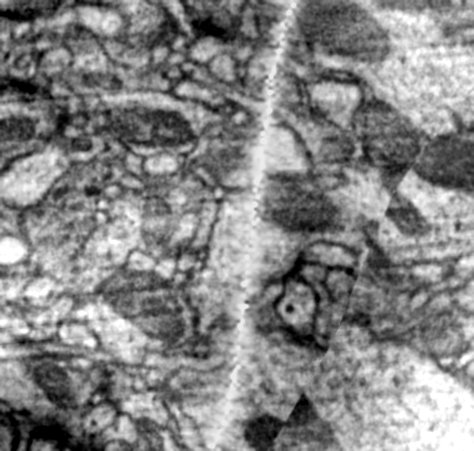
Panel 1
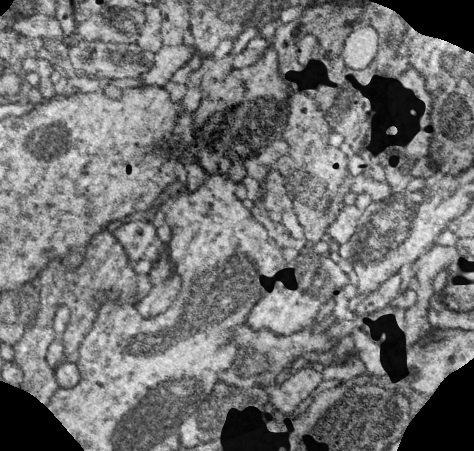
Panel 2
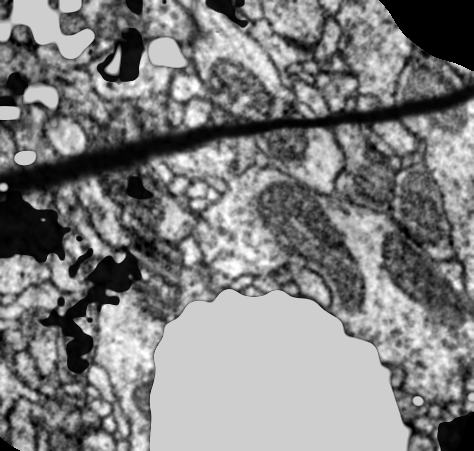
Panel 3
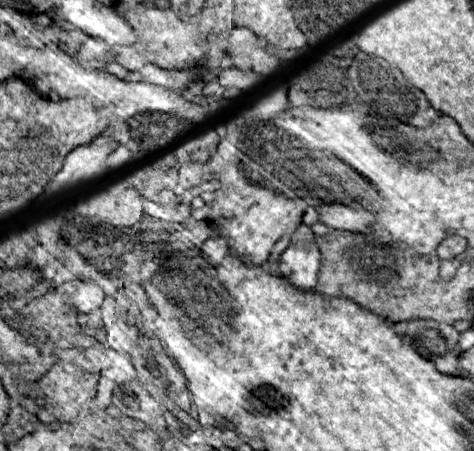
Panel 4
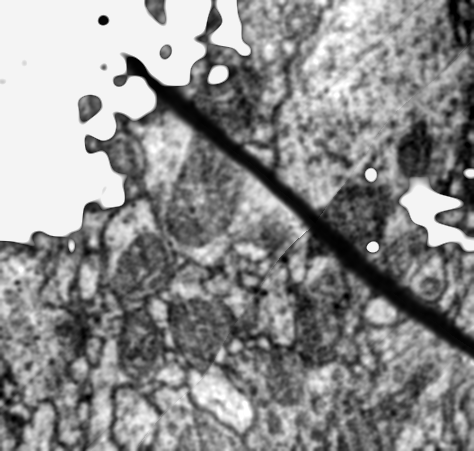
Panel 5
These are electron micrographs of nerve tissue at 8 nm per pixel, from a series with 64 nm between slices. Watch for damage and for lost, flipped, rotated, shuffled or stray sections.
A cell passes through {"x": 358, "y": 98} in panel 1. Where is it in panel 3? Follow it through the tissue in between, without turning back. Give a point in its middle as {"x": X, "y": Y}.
{"x": 403, "y": 144}

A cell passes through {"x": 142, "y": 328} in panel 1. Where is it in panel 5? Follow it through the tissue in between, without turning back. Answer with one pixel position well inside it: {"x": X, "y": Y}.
{"x": 334, "y": 292}

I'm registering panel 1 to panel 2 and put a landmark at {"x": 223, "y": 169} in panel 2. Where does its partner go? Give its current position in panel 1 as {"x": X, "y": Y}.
{"x": 186, "y": 293}

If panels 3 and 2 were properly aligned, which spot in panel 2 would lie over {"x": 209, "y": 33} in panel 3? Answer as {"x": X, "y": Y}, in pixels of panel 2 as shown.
{"x": 445, "y": 199}

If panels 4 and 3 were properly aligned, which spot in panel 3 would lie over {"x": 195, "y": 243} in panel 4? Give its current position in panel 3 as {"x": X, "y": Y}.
{"x": 178, "y": 230}

